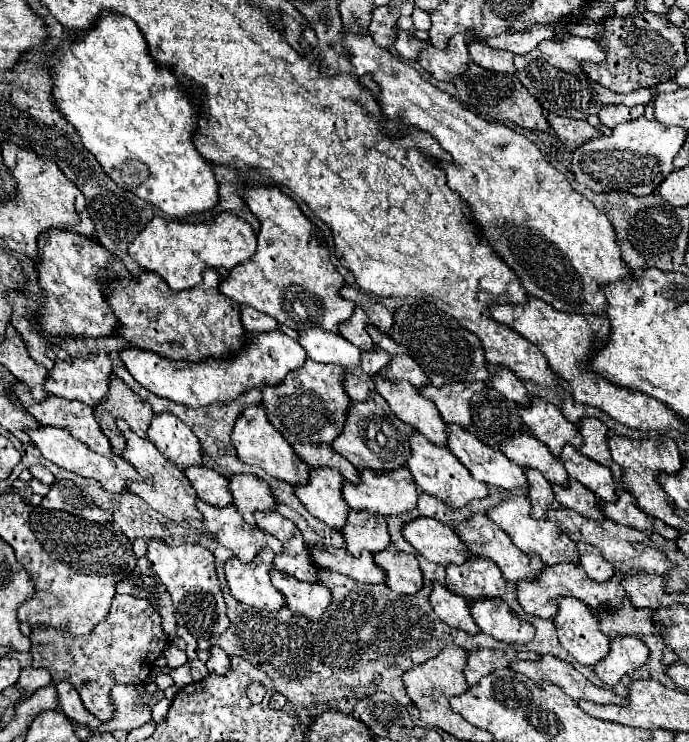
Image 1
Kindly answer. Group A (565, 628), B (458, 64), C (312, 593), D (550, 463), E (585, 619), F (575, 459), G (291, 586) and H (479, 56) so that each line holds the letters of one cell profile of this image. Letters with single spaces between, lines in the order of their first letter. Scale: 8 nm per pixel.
A E
B
C G
D
F
H

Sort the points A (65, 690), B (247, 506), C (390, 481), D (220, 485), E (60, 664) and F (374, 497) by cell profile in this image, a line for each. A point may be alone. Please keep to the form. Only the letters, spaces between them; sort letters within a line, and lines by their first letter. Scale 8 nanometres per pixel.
A
B
C F
D
E

